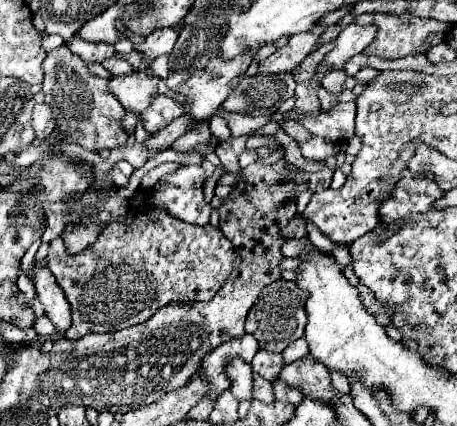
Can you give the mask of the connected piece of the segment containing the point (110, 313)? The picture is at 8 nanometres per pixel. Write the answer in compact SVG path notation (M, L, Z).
M154 209L154 213L158 221L150 217L138 225L130 225L130 221L126 219L108 223L98 241L80 255L68 255L62 237L50 241L50 251L46 257L48 269L54 273L72 309L72 327L64 333L66 339L76 341L88 333L108 333L112 329L138 325L152 317L152 313L156 313L160 307L170 303L210 301L224 285L232 269L238 269L240 259L236 257L232 243L222 235L218 227L188 225L180 219L170 217L164 209Z

